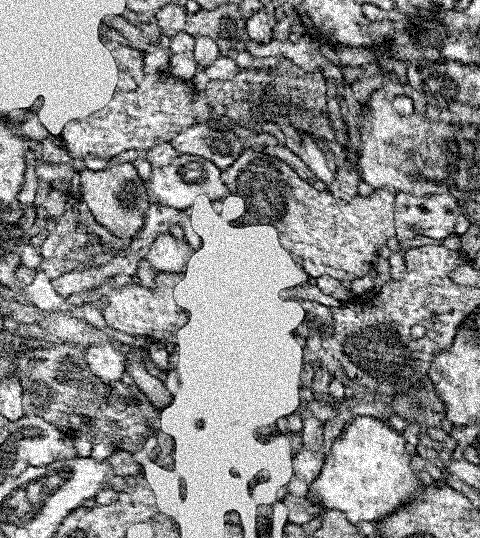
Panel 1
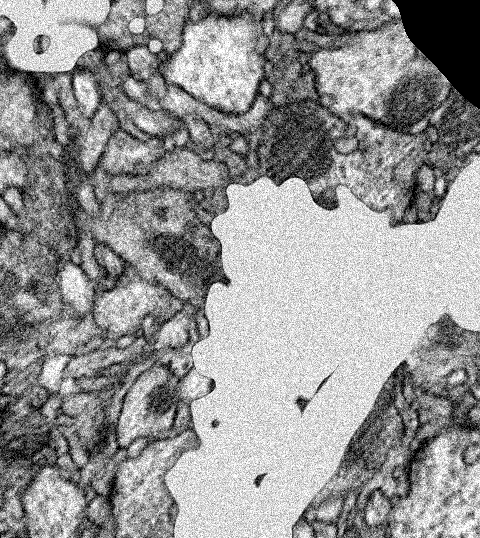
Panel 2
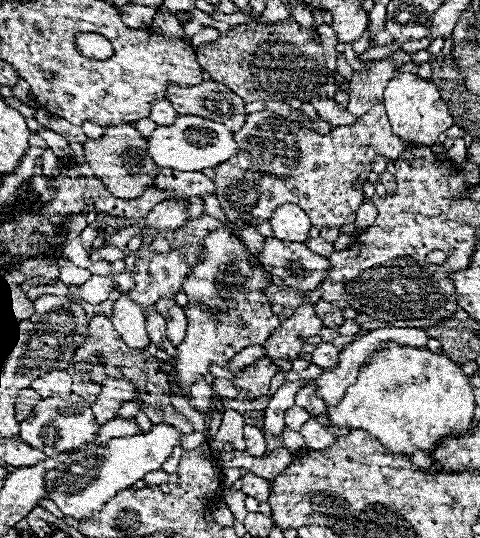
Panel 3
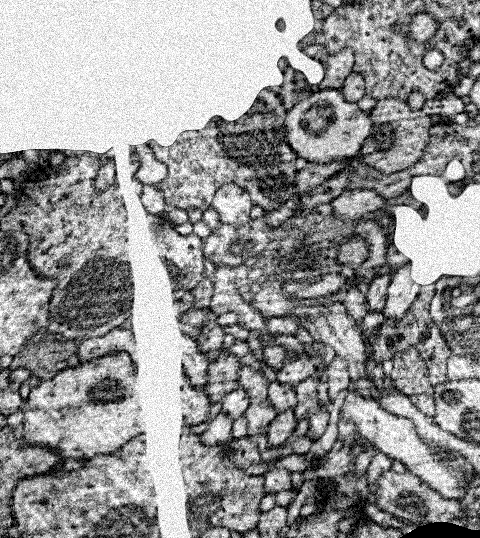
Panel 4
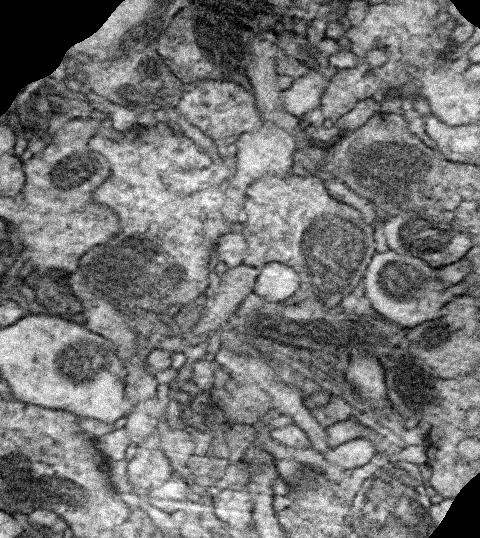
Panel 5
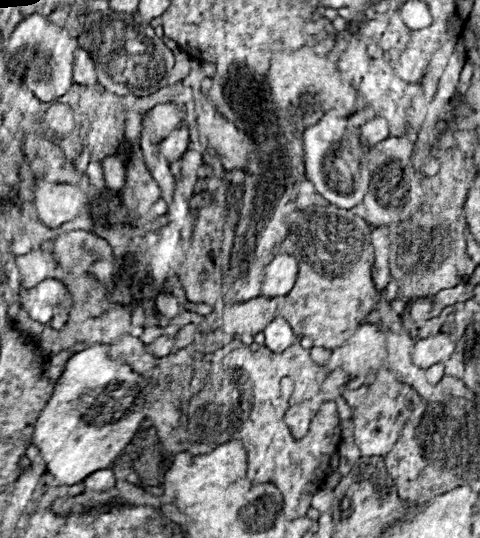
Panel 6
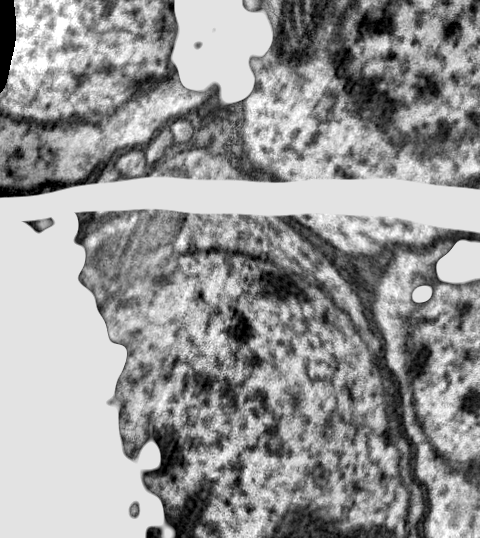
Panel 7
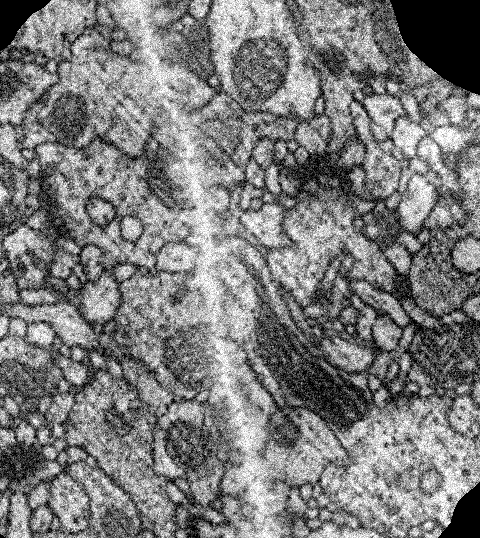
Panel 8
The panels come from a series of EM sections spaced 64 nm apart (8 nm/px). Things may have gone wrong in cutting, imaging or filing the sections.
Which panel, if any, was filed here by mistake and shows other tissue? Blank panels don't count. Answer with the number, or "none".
7

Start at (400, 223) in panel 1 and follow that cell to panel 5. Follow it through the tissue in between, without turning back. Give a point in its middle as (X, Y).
(220, 109)

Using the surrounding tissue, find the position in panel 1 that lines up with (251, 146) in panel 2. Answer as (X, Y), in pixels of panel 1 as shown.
(345, 381)

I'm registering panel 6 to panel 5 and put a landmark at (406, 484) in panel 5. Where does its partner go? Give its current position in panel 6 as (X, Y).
(154, 56)

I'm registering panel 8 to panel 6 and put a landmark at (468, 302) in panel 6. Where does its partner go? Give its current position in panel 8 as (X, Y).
(44, 408)

